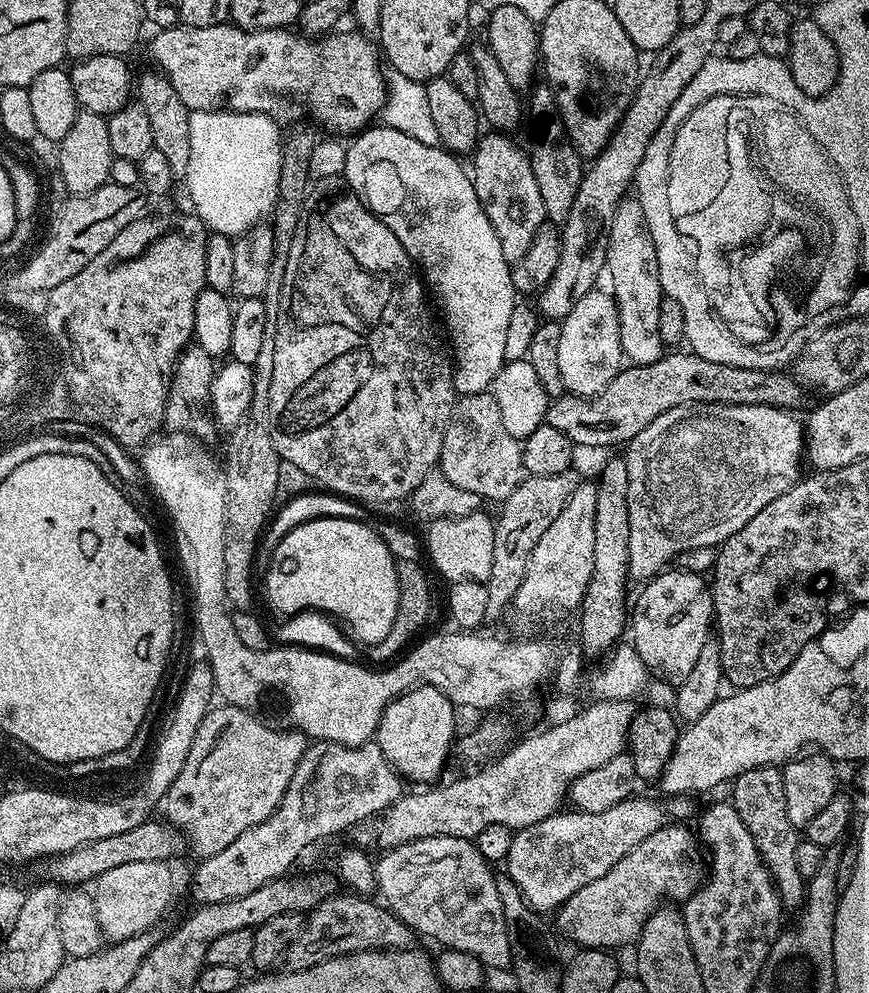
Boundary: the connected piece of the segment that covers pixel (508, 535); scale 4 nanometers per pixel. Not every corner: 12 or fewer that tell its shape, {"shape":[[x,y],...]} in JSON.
{"shape":[[575,471],[528,476],[494,520],[486,617],[511,605]]}

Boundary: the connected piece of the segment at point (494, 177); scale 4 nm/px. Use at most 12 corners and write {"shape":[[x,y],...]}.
{"shape":[[477,139],[472,185],[515,262],[546,223],[527,151]]}

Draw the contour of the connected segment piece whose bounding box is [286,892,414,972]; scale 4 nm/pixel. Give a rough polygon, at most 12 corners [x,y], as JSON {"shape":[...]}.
{"shape":[[320,901],[287,948],[287,967],[405,951],[414,934],[381,903]]}

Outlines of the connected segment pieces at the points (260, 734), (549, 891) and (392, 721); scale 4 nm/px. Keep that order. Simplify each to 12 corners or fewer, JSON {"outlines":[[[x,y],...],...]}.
{"outlines":[[[216,706],[164,796],[191,855],[282,802],[303,732]],[[692,796],[561,810],[519,829],[506,875],[541,914],[638,842]],[[421,684],[386,706],[374,743],[431,785],[454,752],[457,709]]]}

